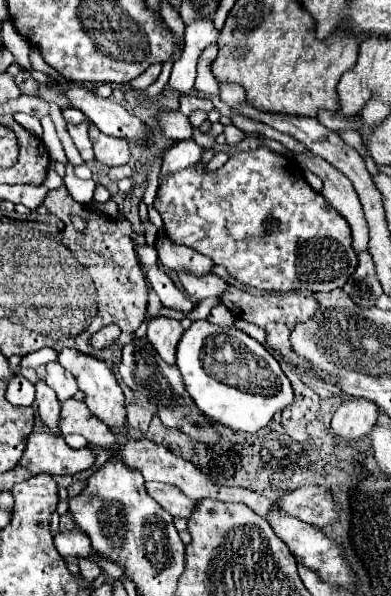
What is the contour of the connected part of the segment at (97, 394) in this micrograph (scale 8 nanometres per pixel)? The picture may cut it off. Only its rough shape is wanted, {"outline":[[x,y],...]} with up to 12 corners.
{"outline":[[75,348],[59,362],[85,404],[113,434],[125,428],[123,392],[111,368]]}

